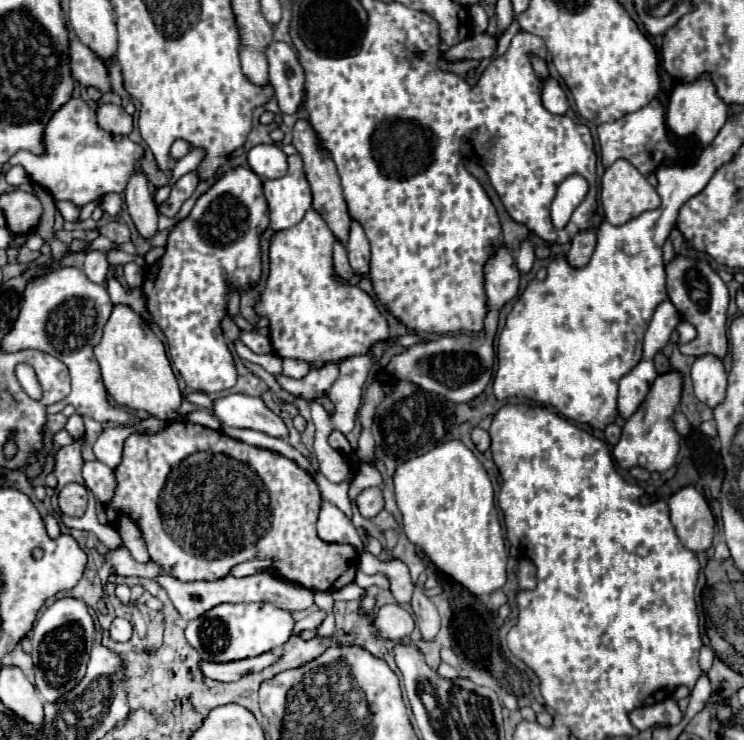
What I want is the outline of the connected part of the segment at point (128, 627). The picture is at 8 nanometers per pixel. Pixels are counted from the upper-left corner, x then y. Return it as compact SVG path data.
M116 618L110 626L110 638L116 642L126 642L132 636L132 624L126 618Z

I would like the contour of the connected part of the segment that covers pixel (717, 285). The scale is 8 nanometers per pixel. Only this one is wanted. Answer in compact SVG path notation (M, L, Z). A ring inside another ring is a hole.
M676 256L666 268L666 286L668 296L682 314L682 318L696 326L698 336L690 344L680 346L682 354L716 354L716 358L724 360L728 354L728 336L726 336L726 310L728 310L728 288L722 278L710 268L708 262L692 260L684 256Z

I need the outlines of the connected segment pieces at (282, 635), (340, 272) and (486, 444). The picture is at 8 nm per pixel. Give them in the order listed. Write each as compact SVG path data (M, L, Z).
M220 604L196 620L190 620L184 636L206 662L234 662L270 652L288 642L294 620L290 612L272 604Z
M336 242L334 244L334 272L338 278L342 280L350 280L354 276L352 268L350 268L350 262L348 262L348 254L346 254L346 248L344 244Z
M474 428L474 430L472 430L472 442L476 444L476 448L478 448L480 452L486 452L486 450L490 448L490 436L488 436L488 432L482 430L482 428Z

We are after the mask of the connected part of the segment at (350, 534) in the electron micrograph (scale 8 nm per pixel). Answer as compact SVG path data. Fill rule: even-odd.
M322 500L322 510L318 518L318 536L326 542L346 542L362 552L362 538L354 528L352 520L330 500Z

